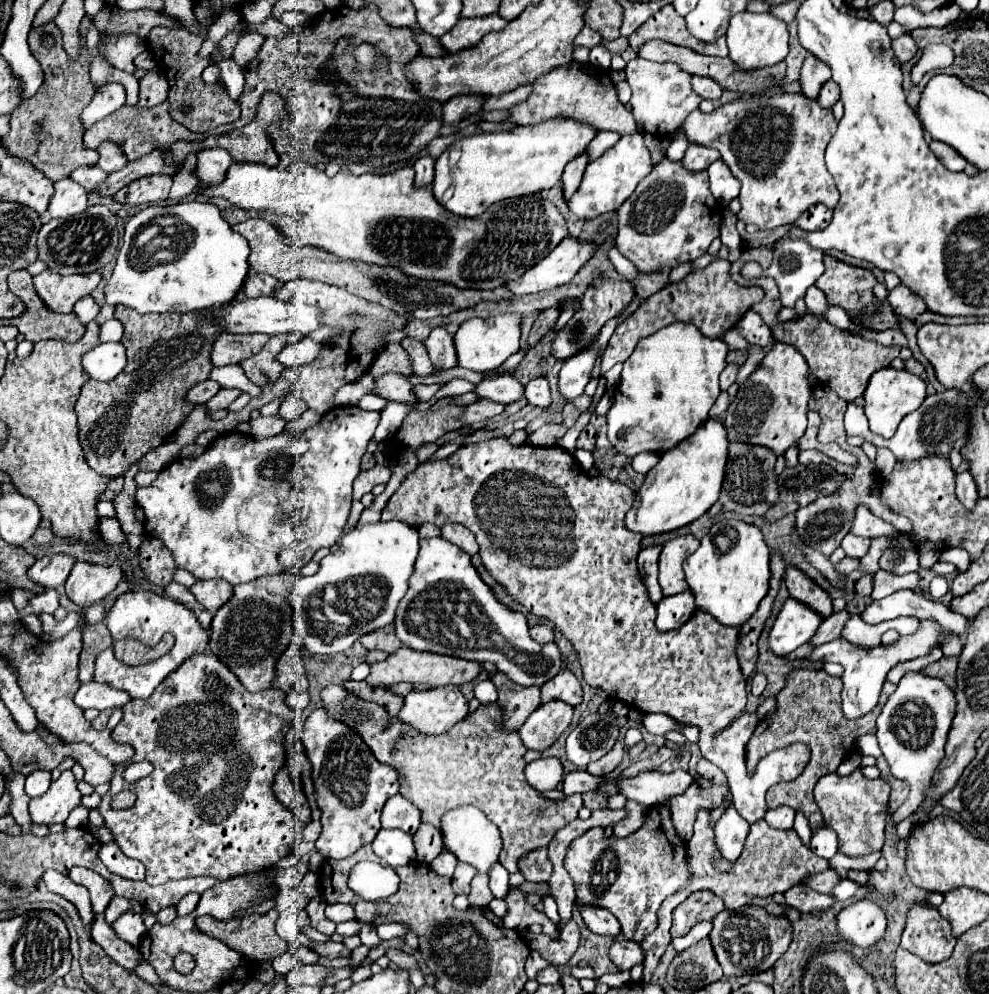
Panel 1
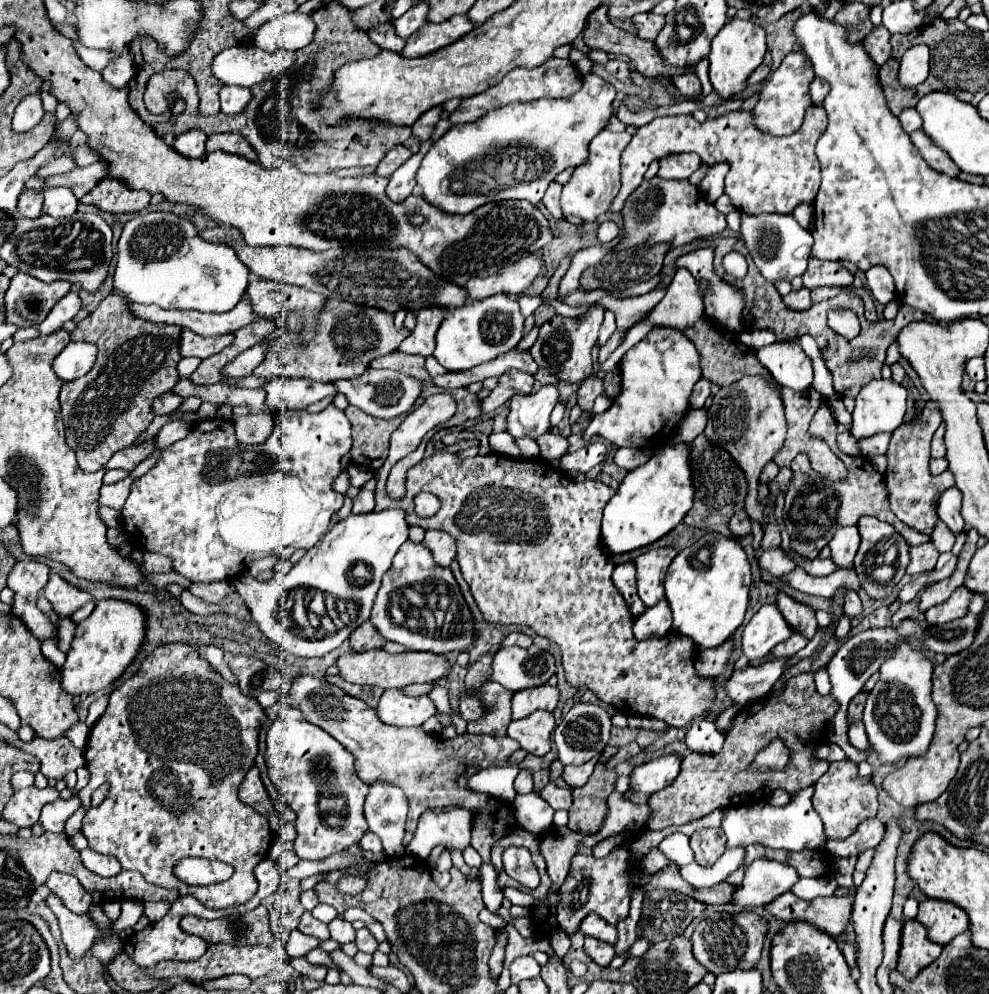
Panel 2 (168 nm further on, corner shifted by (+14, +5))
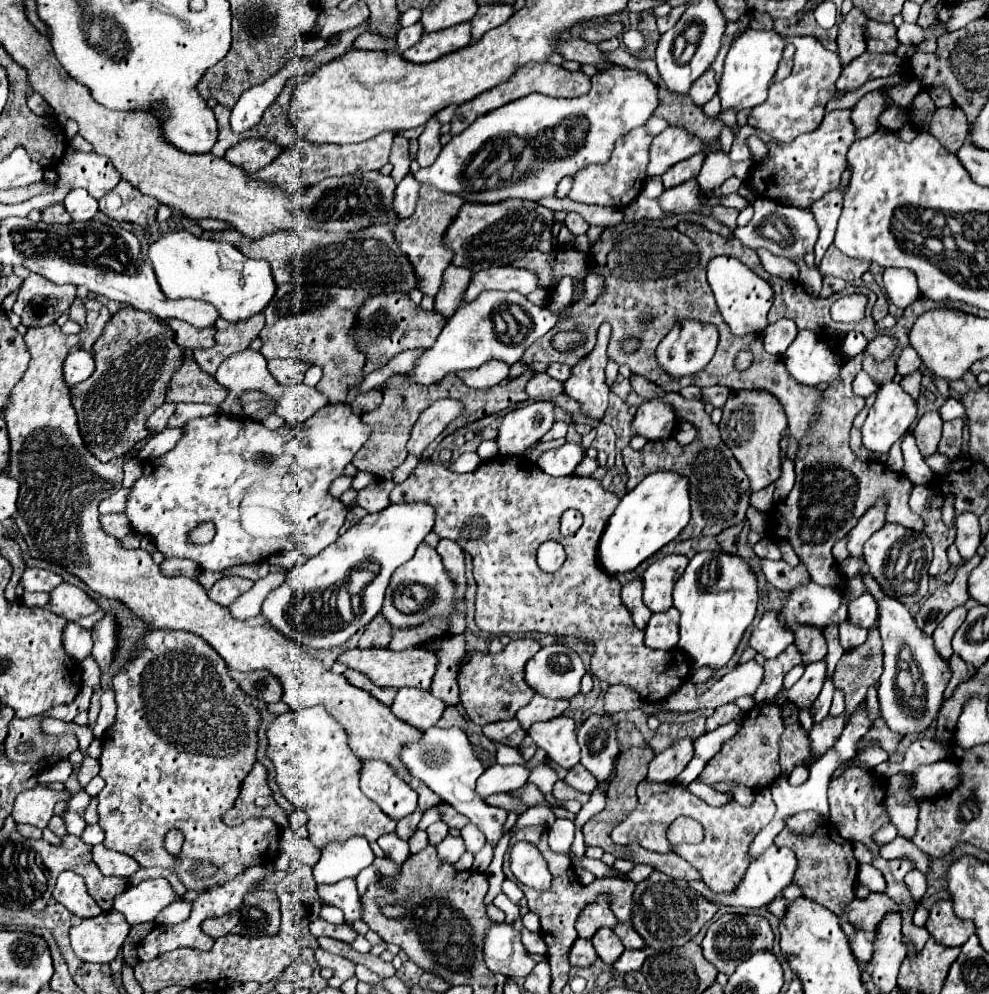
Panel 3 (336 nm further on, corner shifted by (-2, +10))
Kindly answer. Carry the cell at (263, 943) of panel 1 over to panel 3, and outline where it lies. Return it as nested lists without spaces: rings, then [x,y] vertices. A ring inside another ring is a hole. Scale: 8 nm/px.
[[[270,890],[248,894],[244,902],[230,914],[204,920],[202,930],[214,940],[226,934],[240,934],[246,938],[272,936],[280,930],[278,896]]]

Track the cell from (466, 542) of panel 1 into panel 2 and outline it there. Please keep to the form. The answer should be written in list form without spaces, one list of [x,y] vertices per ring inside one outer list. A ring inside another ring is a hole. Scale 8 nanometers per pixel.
[[[428,531],[422,543],[424,543],[424,547],[428,547],[432,551],[432,557],[434,557],[436,565],[450,567],[452,559],[456,557],[456,543],[448,533]]]

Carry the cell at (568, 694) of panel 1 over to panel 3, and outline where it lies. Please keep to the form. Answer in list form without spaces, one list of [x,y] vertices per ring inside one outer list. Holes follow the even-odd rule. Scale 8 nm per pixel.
[[[534,694],[532,700],[528,702],[528,706],[524,706],[516,712],[516,718],[520,720],[520,726],[524,730],[528,730],[534,722],[560,716],[568,706],[570,706],[570,700],[552,700],[552,698],[544,698],[540,694]]]

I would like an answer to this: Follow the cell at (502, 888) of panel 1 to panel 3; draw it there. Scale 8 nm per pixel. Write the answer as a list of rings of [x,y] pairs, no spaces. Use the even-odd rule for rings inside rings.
[[[466,824],[466,826],[462,828],[462,838],[464,838],[466,850],[468,850],[468,852],[472,852],[472,854],[480,852],[480,850],[484,848],[484,844],[486,844],[484,834],[482,834],[474,824]]]

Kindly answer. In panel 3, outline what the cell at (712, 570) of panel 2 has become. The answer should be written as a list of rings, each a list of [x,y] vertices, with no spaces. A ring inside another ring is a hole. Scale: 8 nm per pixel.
[[[698,552],[686,566],[684,574],[674,586],[674,606],[680,610],[680,642],[678,648],[688,654],[694,666],[722,668],[736,652],[746,628],[752,624],[758,606],[758,580],[750,564],[736,554],[726,552]]]

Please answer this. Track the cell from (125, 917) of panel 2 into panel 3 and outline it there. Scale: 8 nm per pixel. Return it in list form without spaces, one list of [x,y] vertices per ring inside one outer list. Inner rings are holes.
[[[108,910],[96,918],[82,918],[80,924],[74,924],[70,928],[70,942],[80,960],[110,964],[120,952],[128,932],[130,924],[126,918],[116,910]]]

